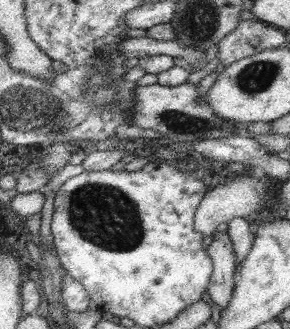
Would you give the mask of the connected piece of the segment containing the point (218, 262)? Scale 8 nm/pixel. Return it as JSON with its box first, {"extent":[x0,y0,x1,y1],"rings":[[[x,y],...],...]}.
{"extent":[206,232,236,313],"rings":[[[217,232],[213,235],[213,243],[211,243],[206,251],[212,258],[212,277],[208,285],[208,293],[211,300],[219,307],[221,313],[229,307],[229,301],[232,299],[232,295],[235,293],[236,288],[236,255],[233,251],[233,243],[229,237],[227,237],[227,232]]]}

